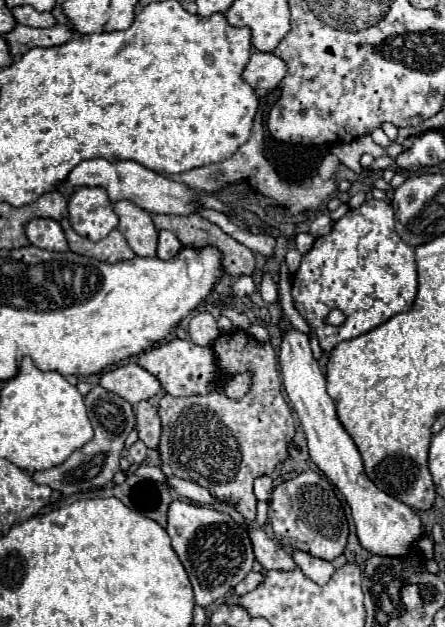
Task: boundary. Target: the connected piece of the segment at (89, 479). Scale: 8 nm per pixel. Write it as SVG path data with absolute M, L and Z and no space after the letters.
M99 384L85 396L85 406L87 406L89 422L95 432L93 440L81 446L79 450L75 450L63 464L53 466L49 470L41 470L41 472L31 472L33 482L45 484L51 490L61 492L61 496L71 496L77 492L91 490L93 486L103 486L111 482L113 474L119 470L119 458L121 458L125 438L135 428L133 406L127 400L103 390Z

